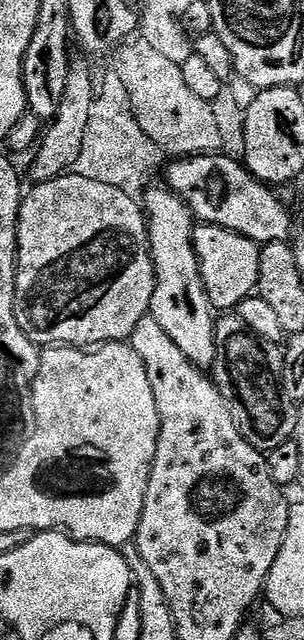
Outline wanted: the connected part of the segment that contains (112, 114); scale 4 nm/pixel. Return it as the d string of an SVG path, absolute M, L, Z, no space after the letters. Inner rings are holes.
M109 71L107 73L102 83L100 80L91 109L89 109L90 116L85 132L85 140L83 140L83 149L81 149L77 160L69 171L70 174L75 176L90 178L91 181L102 182L105 185L112 185L115 189L122 190L131 200L142 202L147 187L147 183L144 183L145 177L149 171L155 170L158 166L159 169L164 164L167 156L165 151L159 145L156 145L155 141L139 127L138 121L130 109L130 97L127 95L127 89L124 88L123 81L120 80L117 72Z

